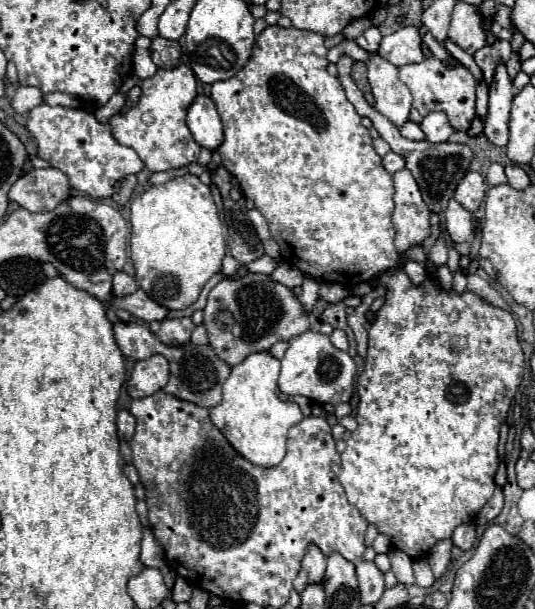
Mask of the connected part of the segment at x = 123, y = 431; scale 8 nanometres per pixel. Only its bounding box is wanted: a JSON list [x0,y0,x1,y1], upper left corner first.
[117,410,135,442]

